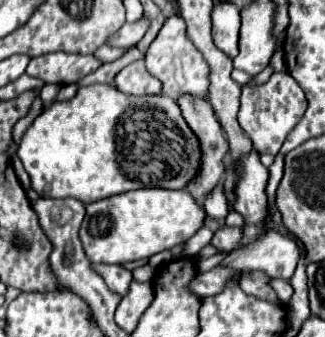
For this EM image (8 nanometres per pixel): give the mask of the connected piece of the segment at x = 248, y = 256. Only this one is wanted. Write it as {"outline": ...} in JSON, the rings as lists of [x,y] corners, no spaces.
{"outline":[[[271,230],[261,240],[249,244],[245,250],[233,250],[223,264],[235,270],[259,270],[269,278],[291,280],[299,260],[299,248],[289,238]]]}

